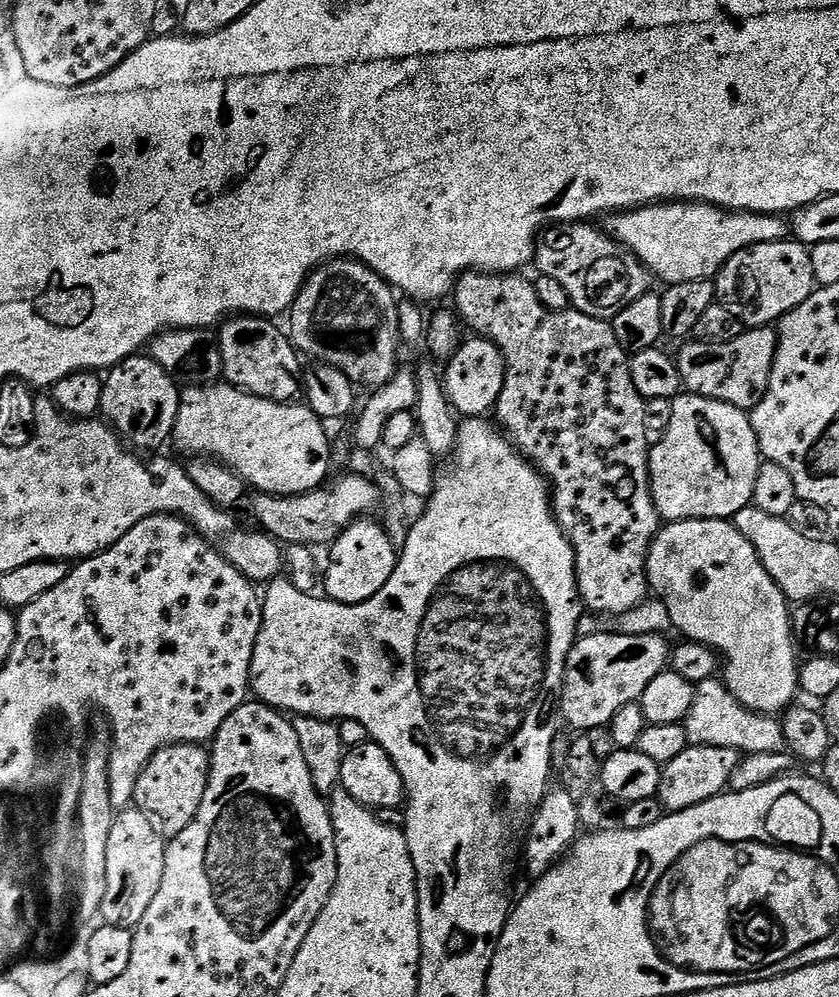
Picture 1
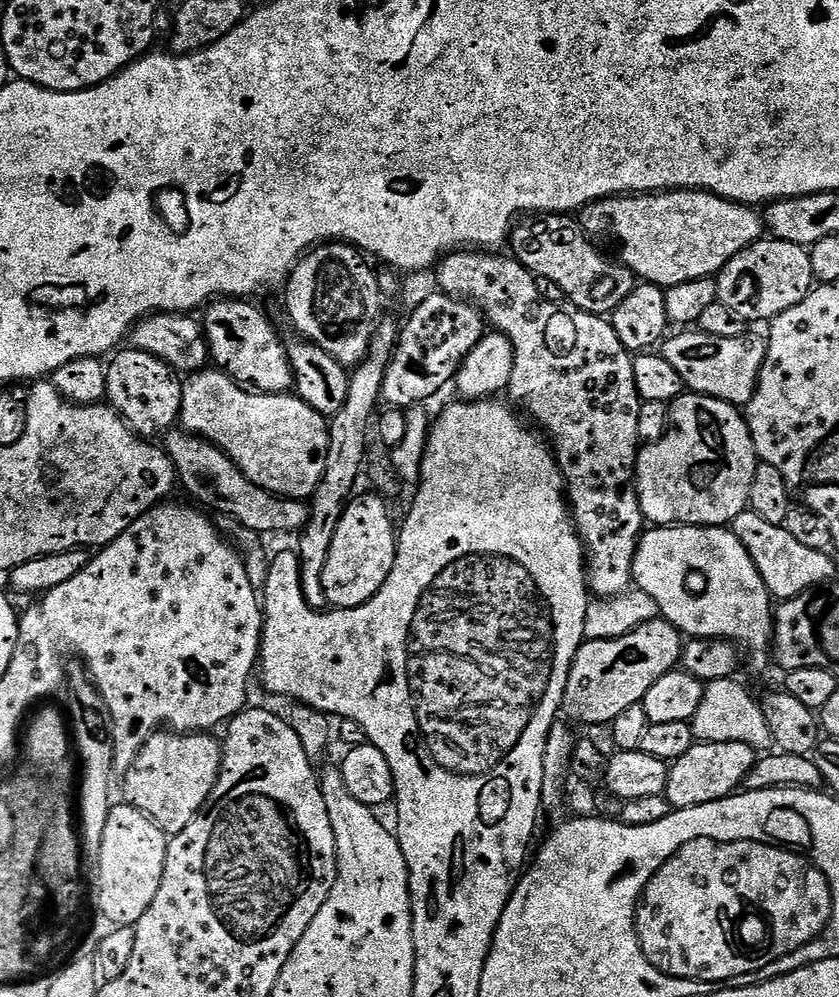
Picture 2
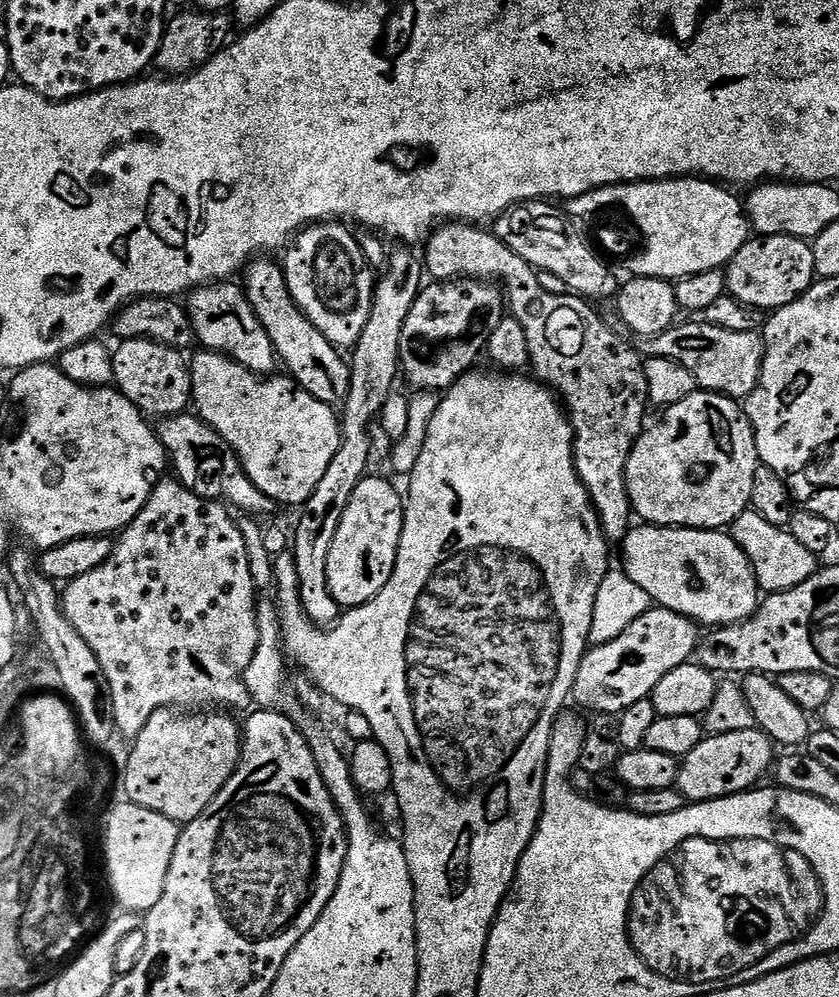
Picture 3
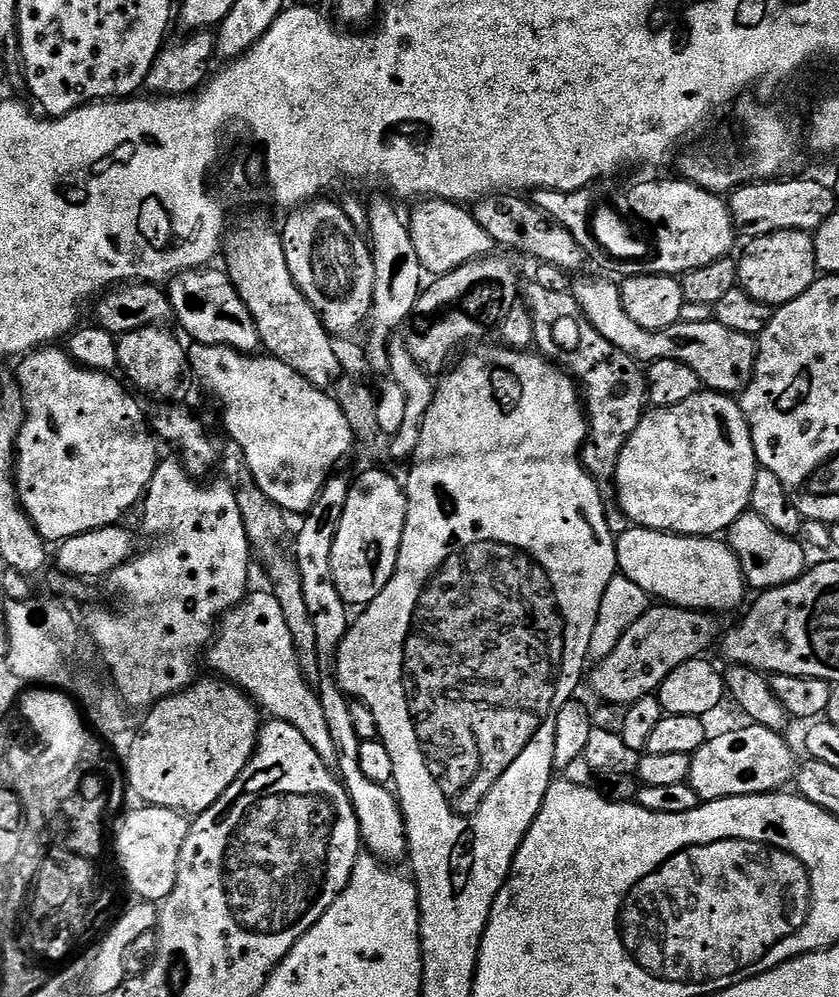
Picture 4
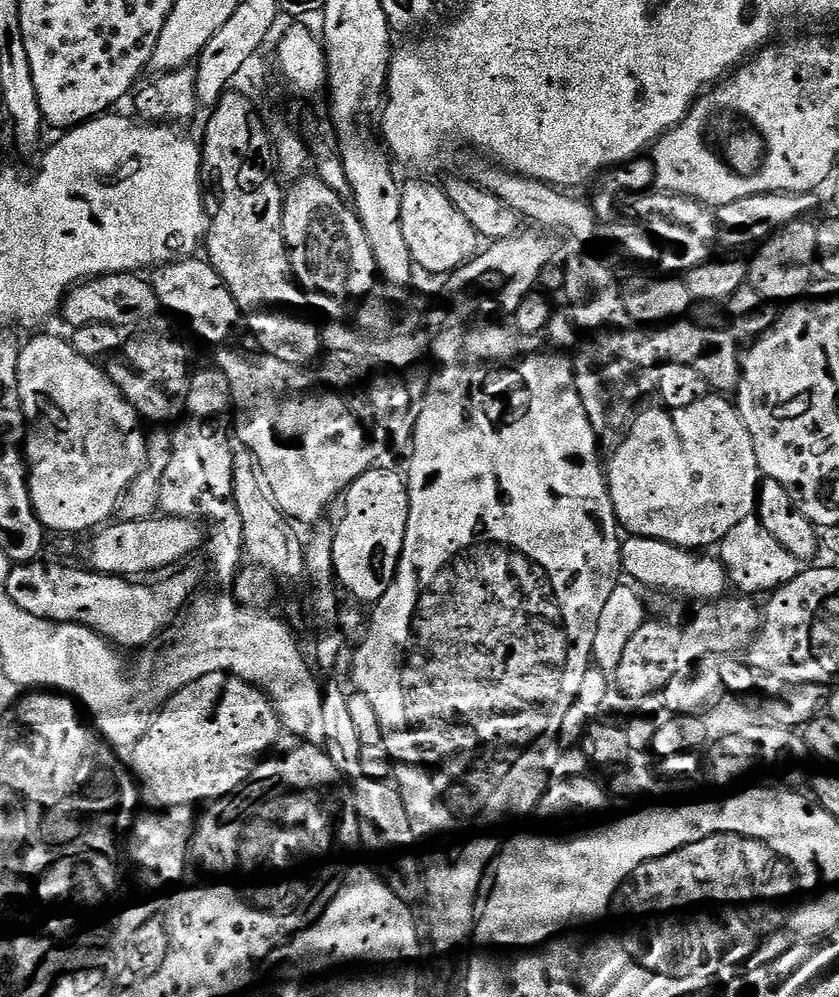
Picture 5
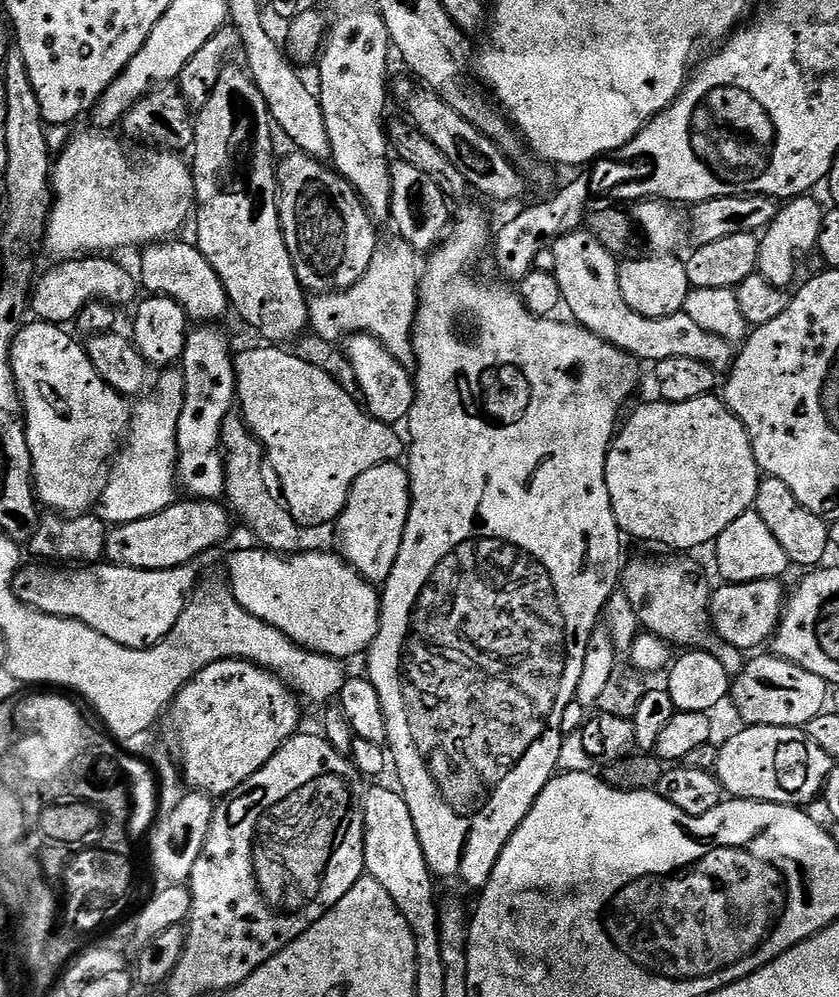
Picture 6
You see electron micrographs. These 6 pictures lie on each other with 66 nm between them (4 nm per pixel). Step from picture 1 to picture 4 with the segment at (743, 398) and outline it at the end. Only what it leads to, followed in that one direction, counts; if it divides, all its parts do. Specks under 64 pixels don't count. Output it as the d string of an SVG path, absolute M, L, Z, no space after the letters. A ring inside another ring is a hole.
M608 280L571 281L571 293L578 306L583 310L586 319L592 323L594 330L606 338L618 350L627 356L633 356L641 365L653 364L655 360L677 360L698 374L705 389L725 394L740 394L752 380L756 365L757 341L746 334L726 330L714 318L708 320L685 319L679 324L670 326L664 332L651 332L626 314L620 297L620 284L611 284Z

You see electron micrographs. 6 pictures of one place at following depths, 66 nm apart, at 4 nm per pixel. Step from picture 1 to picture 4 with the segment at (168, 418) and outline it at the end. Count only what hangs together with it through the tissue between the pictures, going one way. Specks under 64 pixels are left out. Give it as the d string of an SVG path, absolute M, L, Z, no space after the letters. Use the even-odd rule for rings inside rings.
M153 326L127 332L118 340L118 368L128 375L127 383L133 389L141 388L160 402L176 402L188 392L190 369L188 348L164 326Z

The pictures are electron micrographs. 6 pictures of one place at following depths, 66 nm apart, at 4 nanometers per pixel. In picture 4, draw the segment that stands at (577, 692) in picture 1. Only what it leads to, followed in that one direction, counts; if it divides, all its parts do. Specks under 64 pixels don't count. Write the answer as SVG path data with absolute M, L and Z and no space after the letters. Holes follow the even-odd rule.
M652 606L649 607L648 611L646 611L624 634L622 634L621 641L618 642L616 647L608 657L604 660L599 661L595 665L596 669L592 672L592 688L594 691L597 692L598 695L601 696L600 700L607 702L609 704L618 704L618 705L630 705L633 704L638 698L642 698L643 696L650 696L653 695L663 685L664 681L667 680L668 675L671 674L674 670L678 670L678 666L682 666L687 660L694 660L705 655L704 652L707 650L708 647L715 645L718 640L718 632L716 636L716 624L711 615L703 610L693 610L690 608L678 608L675 606Z

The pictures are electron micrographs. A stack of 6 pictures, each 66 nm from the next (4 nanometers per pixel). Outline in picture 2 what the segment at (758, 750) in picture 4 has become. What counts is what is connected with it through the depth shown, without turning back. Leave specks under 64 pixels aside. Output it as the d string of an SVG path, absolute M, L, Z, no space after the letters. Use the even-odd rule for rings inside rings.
M740 741L697 743L696 747L686 750L686 754L671 765L667 795L678 806L719 805L723 797L733 795L736 787L739 789L743 785L753 763L754 749Z

